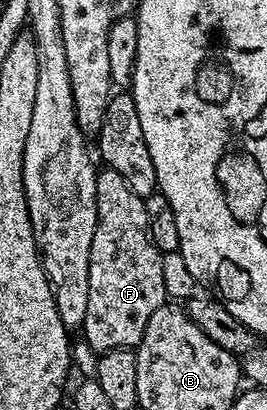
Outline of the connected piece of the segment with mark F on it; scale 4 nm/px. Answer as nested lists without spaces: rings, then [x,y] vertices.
[[[108,168],[97,171],[95,192],[98,223],[91,241],[90,288],[83,341],[98,356],[109,350],[135,348],[143,340],[147,320],[155,308],[166,305],[162,251],[151,240],[145,199],[131,192],[131,184]]]

